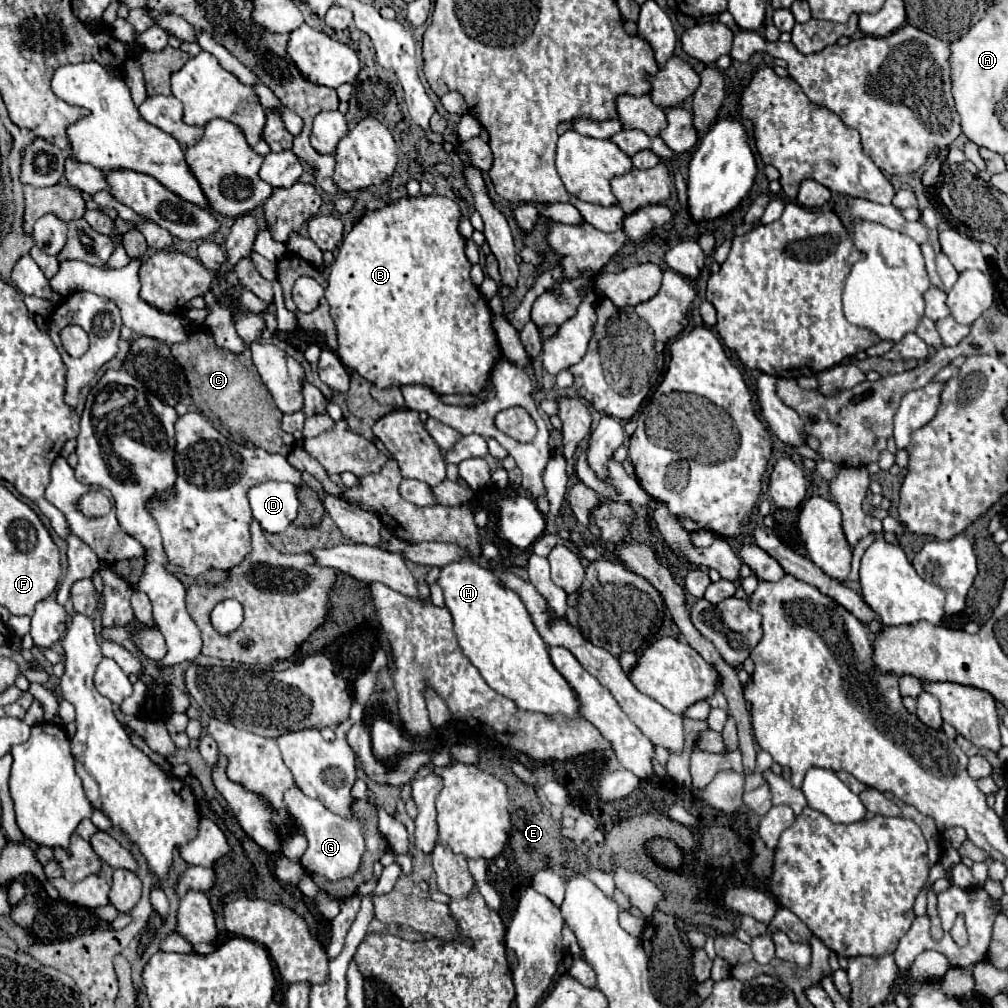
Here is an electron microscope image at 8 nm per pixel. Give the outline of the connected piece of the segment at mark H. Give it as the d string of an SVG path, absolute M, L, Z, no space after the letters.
M473 561L445 565L437 583L443 587L445 607L453 615L459 647L491 689L509 697L523 711L535 711L547 717L581 717L575 691L571 691L567 679L555 671L549 657L549 645L539 637L517 593L507 589L491 571Z

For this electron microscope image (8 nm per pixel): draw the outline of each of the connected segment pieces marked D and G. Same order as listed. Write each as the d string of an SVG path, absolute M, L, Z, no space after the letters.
M267 481L253 485L247 493L253 517L269 533L283 533L297 517L297 487L287 481Z
M297 785L285 791L285 805L287 805L287 811L295 827L299 831L305 831L309 847L299 861L307 871L323 873L327 879L337 881L337 879L353 875L361 867L361 855L365 851L365 841L363 841L361 827L353 815L341 817L341 815L327 811L327 807L323 807L317 799L303 795L303 791Z

